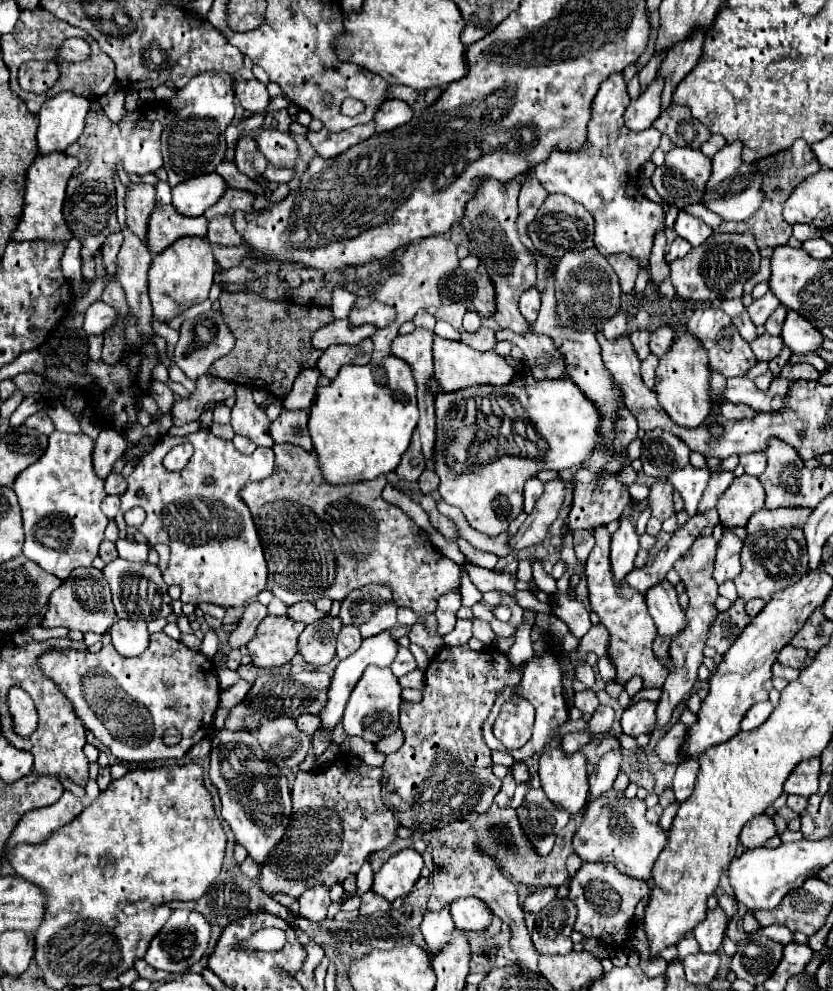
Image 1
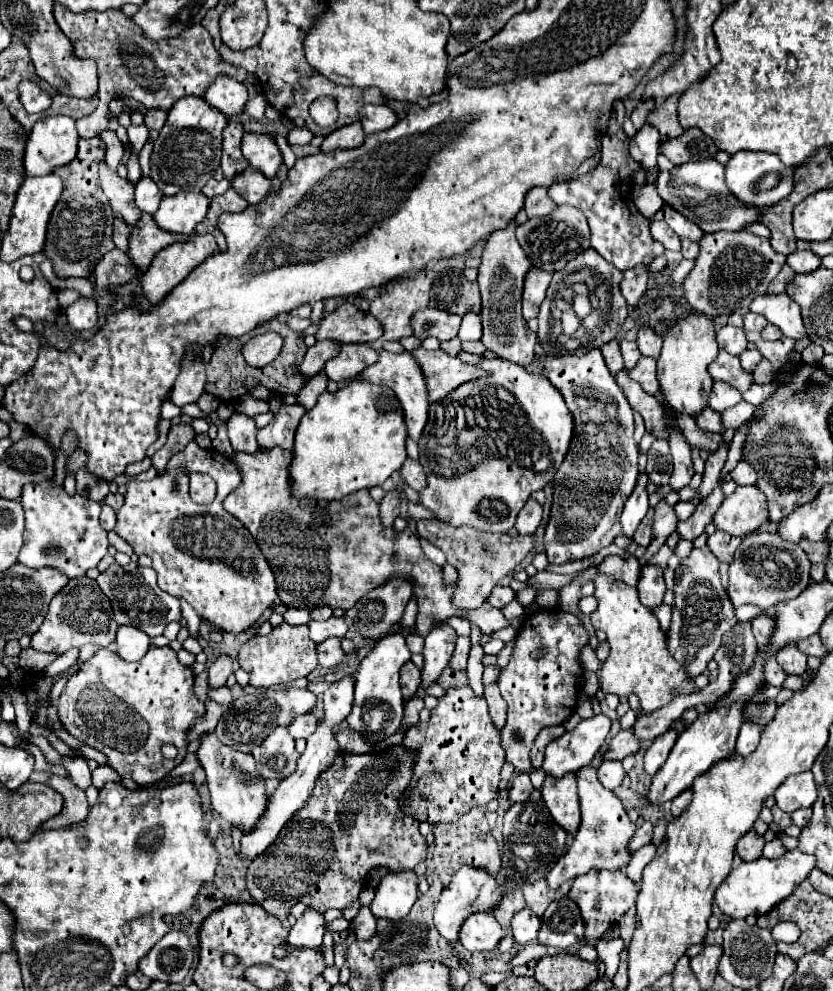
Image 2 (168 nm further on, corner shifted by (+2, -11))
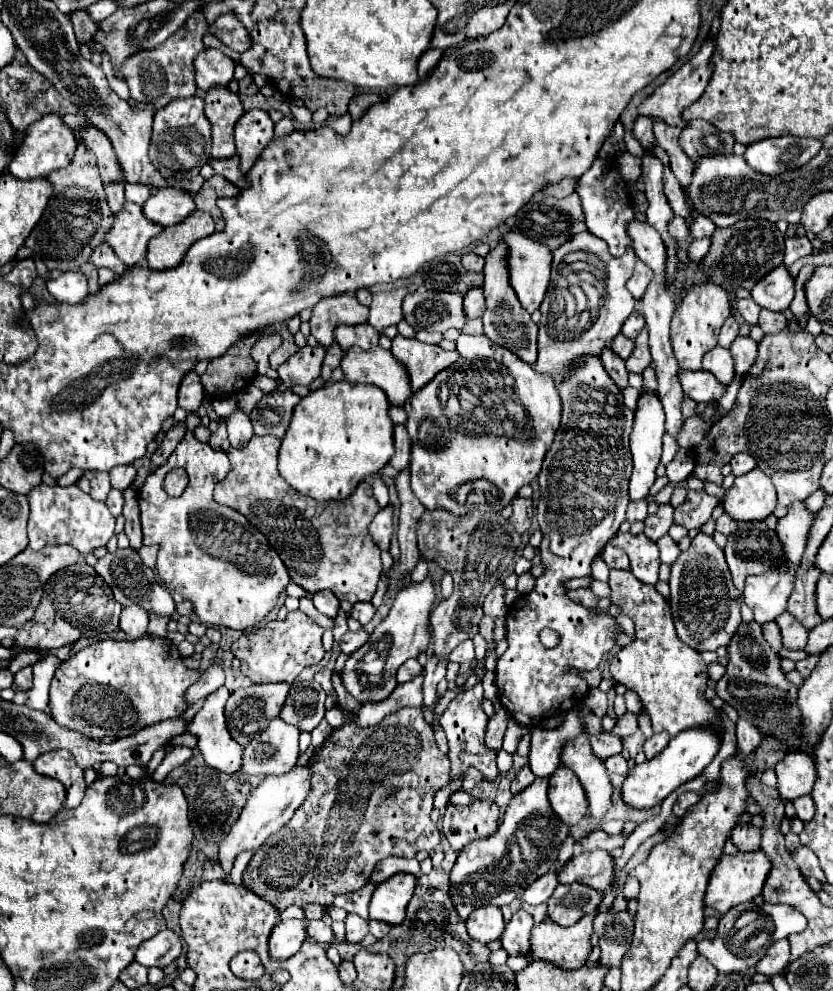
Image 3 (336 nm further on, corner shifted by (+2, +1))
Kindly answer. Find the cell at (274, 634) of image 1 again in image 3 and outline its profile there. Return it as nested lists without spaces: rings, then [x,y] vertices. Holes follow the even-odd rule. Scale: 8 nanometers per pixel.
[[[292,611],[284,621],[268,621],[252,631],[246,631],[232,643],[232,653],[242,663],[242,673],[252,679],[252,683],[294,683],[298,673],[306,667],[320,663],[324,657],[322,647],[324,629],[318,627],[302,611]]]

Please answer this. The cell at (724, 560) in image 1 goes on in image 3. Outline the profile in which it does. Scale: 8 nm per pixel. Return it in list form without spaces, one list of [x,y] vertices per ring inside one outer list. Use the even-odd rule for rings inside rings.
[[[720,515],[720,519],[716,521],[716,531],[724,533],[724,535],[732,535],[734,529],[736,529],[736,521],[726,517],[726,515]]]

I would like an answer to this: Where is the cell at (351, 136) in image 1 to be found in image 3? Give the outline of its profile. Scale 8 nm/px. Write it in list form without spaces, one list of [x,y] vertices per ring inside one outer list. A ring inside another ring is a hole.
[[[346,113],[346,115],[342,115],[342,117],[328,117],[326,119],[326,125],[330,127],[330,129],[334,129],[338,135],[346,135],[348,131],[350,131],[350,127],[352,127],[352,117]]]

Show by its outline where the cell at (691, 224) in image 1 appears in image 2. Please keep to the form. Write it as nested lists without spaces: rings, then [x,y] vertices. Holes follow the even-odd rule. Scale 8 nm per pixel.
[[[662,205],[664,211],[664,221],[668,223],[668,227],[678,233],[682,239],[692,239],[692,241],[700,241],[702,239],[702,229],[698,229],[698,225],[694,225],[692,221],[688,221],[686,217],[682,217],[676,209],[670,209],[670,205]]]

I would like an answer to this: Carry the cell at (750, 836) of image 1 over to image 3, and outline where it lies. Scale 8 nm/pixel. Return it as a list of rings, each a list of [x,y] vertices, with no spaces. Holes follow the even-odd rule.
[[[740,823],[734,827],[730,839],[740,851],[758,851],[760,849],[760,837],[762,837],[760,827],[754,827],[752,823]]]

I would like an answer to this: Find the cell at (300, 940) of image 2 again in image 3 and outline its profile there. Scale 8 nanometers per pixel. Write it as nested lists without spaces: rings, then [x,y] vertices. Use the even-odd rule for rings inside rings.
[[[306,917],[280,921],[270,933],[270,955],[274,959],[288,959],[294,953],[298,953],[298,949],[308,937],[306,925],[308,925]]]

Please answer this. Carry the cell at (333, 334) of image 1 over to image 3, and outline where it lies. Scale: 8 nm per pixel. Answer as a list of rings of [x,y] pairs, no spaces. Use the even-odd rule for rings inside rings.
[[[316,345],[316,347],[302,347],[298,353],[294,353],[286,363],[278,367],[278,375],[282,383],[286,385],[308,385],[320,375],[320,365],[324,359],[326,347]]]

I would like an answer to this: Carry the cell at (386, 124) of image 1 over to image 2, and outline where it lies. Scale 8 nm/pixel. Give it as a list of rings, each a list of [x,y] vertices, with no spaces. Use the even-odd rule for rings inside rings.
[[[364,105],[358,111],[358,119],[362,123],[364,133],[376,133],[376,131],[390,129],[398,121],[398,117],[388,105]]]

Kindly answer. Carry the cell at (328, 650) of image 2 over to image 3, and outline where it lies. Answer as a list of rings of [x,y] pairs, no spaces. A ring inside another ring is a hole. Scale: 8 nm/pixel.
[[[360,629],[356,633],[344,633],[344,637],[340,641],[340,651],[346,653],[346,655],[350,655],[356,649],[360,649],[366,641],[368,641],[368,633],[364,629]]]

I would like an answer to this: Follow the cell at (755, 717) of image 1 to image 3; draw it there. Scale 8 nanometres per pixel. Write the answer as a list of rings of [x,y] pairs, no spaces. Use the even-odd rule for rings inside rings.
[[[738,719],[736,723],[736,739],[738,739],[738,751],[742,755],[750,755],[762,741],[762,733],[758,727],[750,725],[746,719]]]

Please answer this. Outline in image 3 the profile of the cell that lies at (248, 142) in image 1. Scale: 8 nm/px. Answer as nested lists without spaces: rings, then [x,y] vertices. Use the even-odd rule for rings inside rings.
[[[212,89],[204,97],[204,113],[212,123],[212,157],[228,159],[236,155],[234,125],[244,115],[240,97],[228,89]]]

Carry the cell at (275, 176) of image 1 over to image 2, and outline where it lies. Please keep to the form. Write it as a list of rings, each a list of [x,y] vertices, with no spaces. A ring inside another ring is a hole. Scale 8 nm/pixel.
[[[246,167],[238,177],[230,179],[230,183],[232,189],[238,191],[238,195],[244,197],[250,205],[260,203],[270,191],[270,179],[262,177],[262,173],[258,173],[254,167]]]

